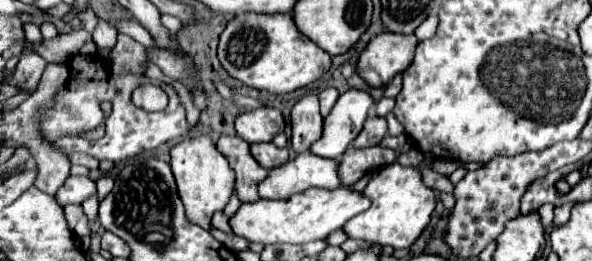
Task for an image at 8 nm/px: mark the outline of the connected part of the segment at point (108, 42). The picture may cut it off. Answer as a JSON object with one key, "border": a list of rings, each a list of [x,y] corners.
{"border":[[[99,20],[95,26],[95,44],[99,48],[113,48],[115,38],[117,38],[117,30],[111,24],[107,24],[105,20]]]}

